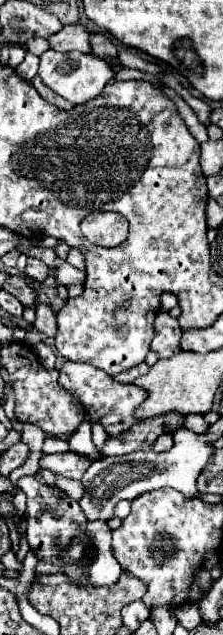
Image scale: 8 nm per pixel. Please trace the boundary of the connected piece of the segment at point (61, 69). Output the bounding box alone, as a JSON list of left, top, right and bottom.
[39,49,115,105]

